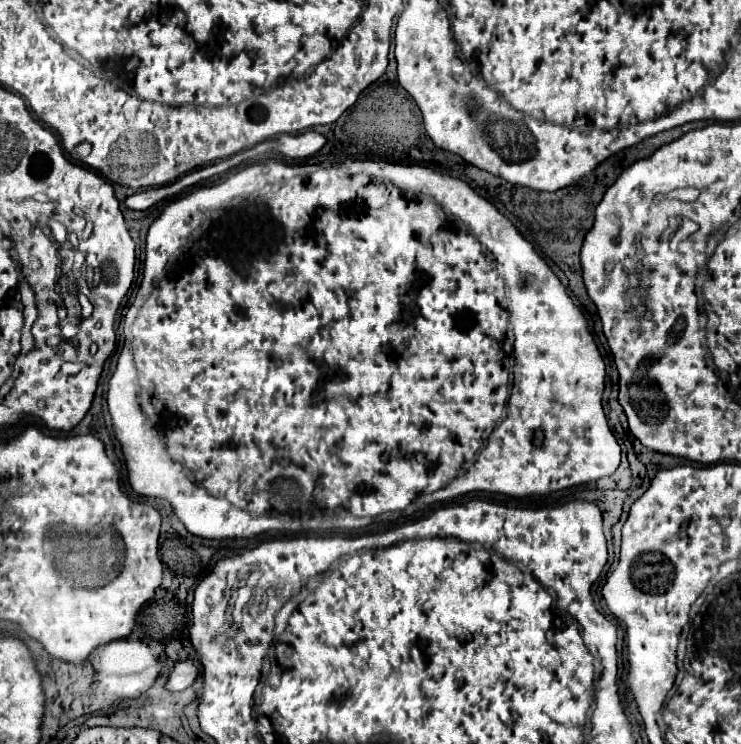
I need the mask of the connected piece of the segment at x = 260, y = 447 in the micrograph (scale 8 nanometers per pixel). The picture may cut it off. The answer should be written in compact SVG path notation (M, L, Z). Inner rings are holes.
M345 158L338 160L336 164L333 161L326 160L321 163L311 165L301 165L307 163L287 164L282 161L267 160L259 162L256 165L241 166L234 168L228 175L228 178L218 185L209 187L200 187L195 189L192 194L186 194L174 200L170 206L166 206L166 210L152 222L150 230L146 237L145 258L143 267L143 279L139 286L138 293L132 304L129 306L124 318L124 334L126 334L124 345L120 351L116 370L110 378L110 388L108 388L108 408L110 408L110 416L112 416L112 428L116 432L118 442L122 444L122 454L126 460L126 470L128 470L128 482L132 486L132 490L140 496L150 496L150 498L162 498L166 502L170 502L174 514L178 516L178 520L186 526L186 530L194 536L200 538L208 538L208 540L228 540L228 538L252 538L264 533L281 531L288 533L308 532L308 530L358 530L375 523L395 523L400 519L411 516L416 511L426 506L436 503L455 499L458 494L468 494L468 492L498 492L498 494L506 494L506 496L514 496L514 498L524 498L524 496L532 496L532 494L552 494L570 486L578 486L578 484L586 484L592 480L600 480L604 476L614 474L614 470L620 464L620 446L614 438L614 434L608 428L604 410L602 410L602 394L604 394L604 384L606 384L606 372L604 372L604 362L602 356L594 344L592 334L588 332L586 320L582 316L582 312L572 304L572 300L566 294L566 288L562 286L562 282L556 278L556 274L550 270L550 266L546 264L544 258L540 258L536 254L536 250L532 248L532 244L528 240L522 238L522 234L514 228L514 224L502 216L494 204L490 204L488 200L484 200L482 196L478 196L474 192L474 188L454 176L436 172L428 166L422 164L390 164L387 160L376 160L366 158L364 160ZM440 206L454 214L446 214ZM288 466L300 466L304 470L312 468L314 474L314 488L306 488L302 486L300 480L286 476L282 472L286 472ZM282 480L288 480L290 486L282 486Z

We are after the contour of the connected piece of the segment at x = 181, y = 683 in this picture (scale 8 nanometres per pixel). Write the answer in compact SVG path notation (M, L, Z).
M196 658L178 660L174 670L170 672L166 688L172 692L180 692L180 690L188 688L198 678L198 674L200 674L200 662Z

